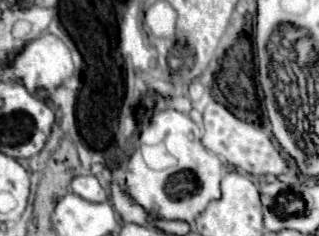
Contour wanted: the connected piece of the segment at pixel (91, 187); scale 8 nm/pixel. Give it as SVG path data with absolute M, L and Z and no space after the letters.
M94 175L74 177L74 179L72 179L72 191L74 191L76 195L80 195L82 199L90 201L90 203L108 201L108 195L106 195L104 187L100 185L100 181L98 181Z

